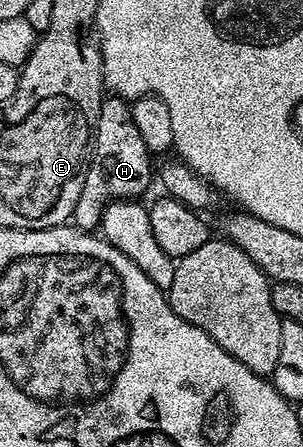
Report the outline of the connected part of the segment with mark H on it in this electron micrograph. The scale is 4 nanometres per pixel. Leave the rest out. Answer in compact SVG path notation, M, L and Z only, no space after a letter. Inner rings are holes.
M107 96L100 107L100 115L92 125L90 170L86 172L84 187L80 191L80 199L74 208L73 224L79 229L97 230L102 223L102 212L106 210L106 206L111 201L141 198L141 193L150 185L150 161L152 161L152 154L148 151L148 147L144 147L144 139L140 136L140 130L136 128L136 123L132 120L129 104L123 98Z

